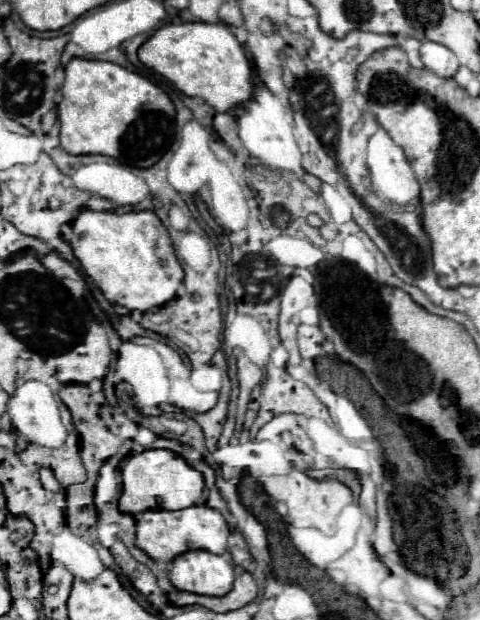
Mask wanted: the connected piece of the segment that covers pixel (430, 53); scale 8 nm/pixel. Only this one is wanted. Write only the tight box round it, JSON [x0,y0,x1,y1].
[421,40,459,82]

